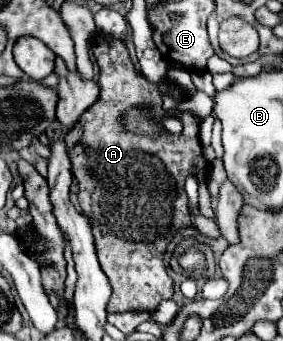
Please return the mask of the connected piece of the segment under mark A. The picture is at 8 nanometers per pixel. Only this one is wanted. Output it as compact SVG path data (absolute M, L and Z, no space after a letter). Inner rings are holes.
M93 34L91 38L91 52L99 64L99 100L89 106L81 118L77 120L77 126L83 128L79 144L71 148L71 172L73 178L81 184L79 188L89 192L89 218L93 224L93 236L95 236L95 250L101 264L101 270L111 282L113 294L109 300L109 312L125 312L125 310L157 310L157 306L163 300L173 298L173 280L167 274L167 268L163 266L163 256L167 252L169 242L173 240L175 230L191 226L191 212L187 206L187 194L185 194L185 180L187 176L195 176L201 166L205 172L205 180L209 182L209 162L203 160L203 146L199 140L199 126L201 118L197 118L191 110L163 110L163 92L171 96L177 102L187 100L187 94L177 84L163 80L161 84L149 82L143 74L139 74L129 58L129 50L123 40L105 36L105 34ZM141 108L149 114L149 120L153 124L161 124L165 118L179 118L183 124L181 134L173 134L161 126L161 130L153 136L129 132L125 128L125 112Z

